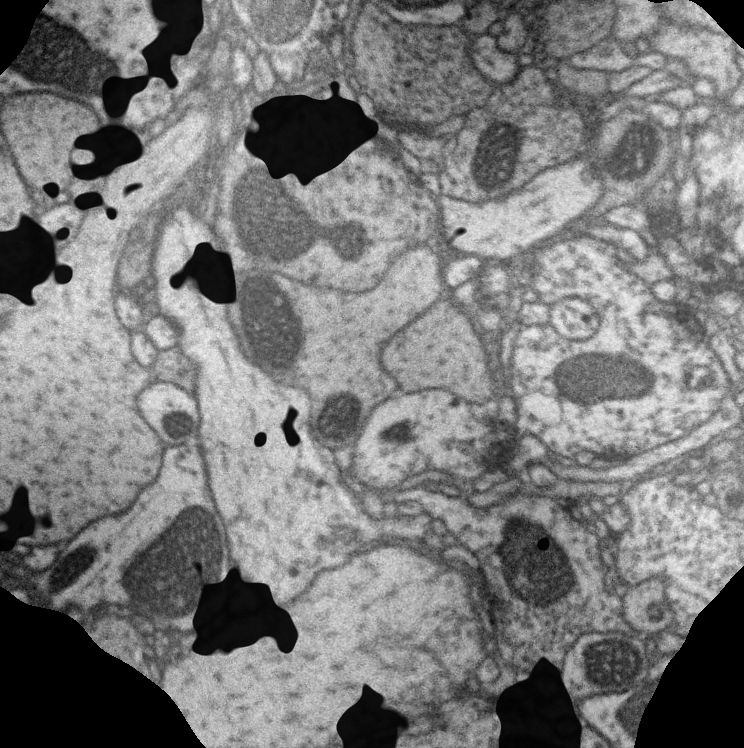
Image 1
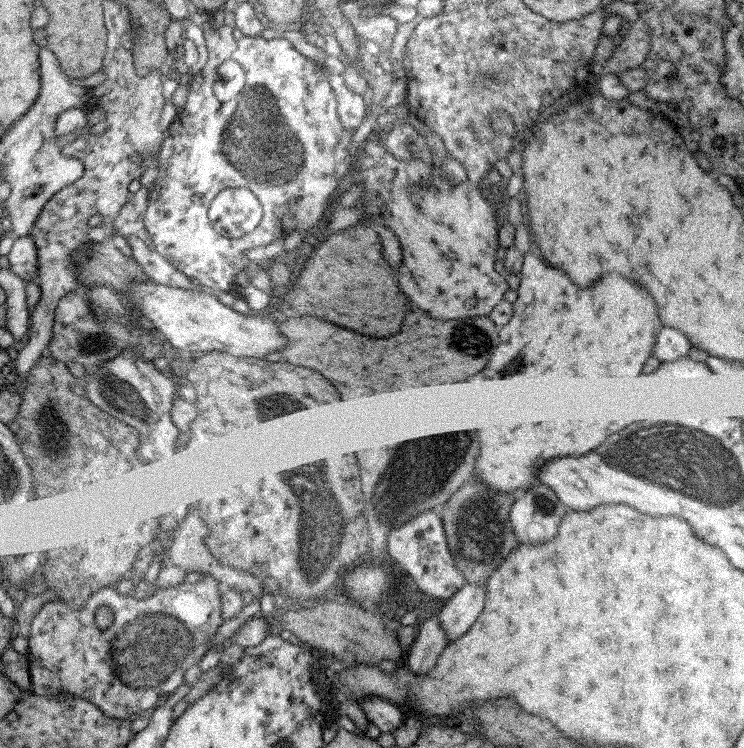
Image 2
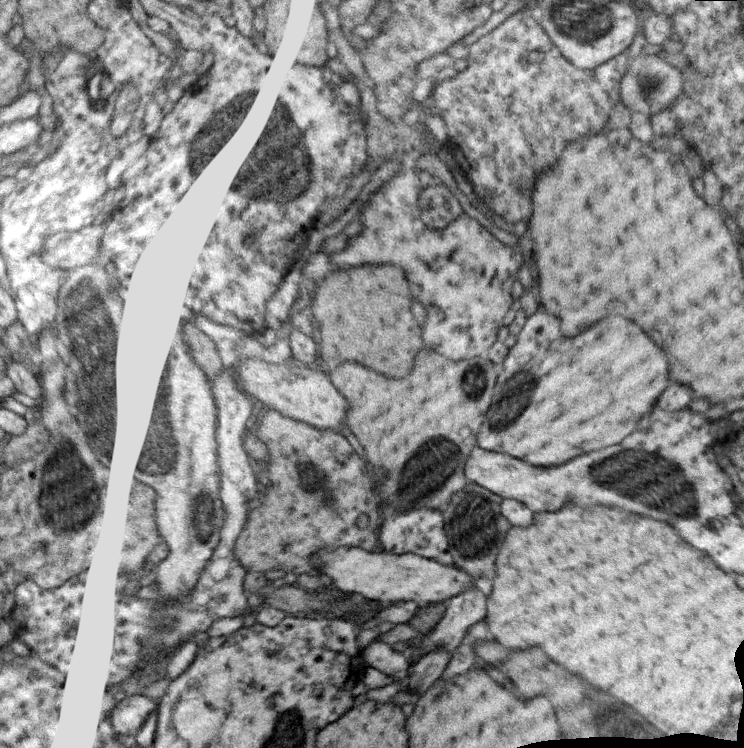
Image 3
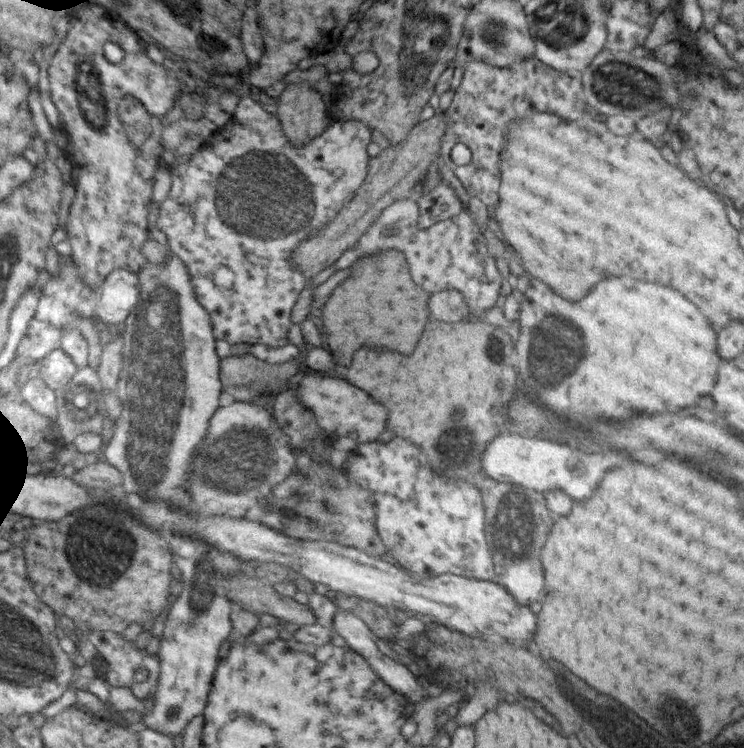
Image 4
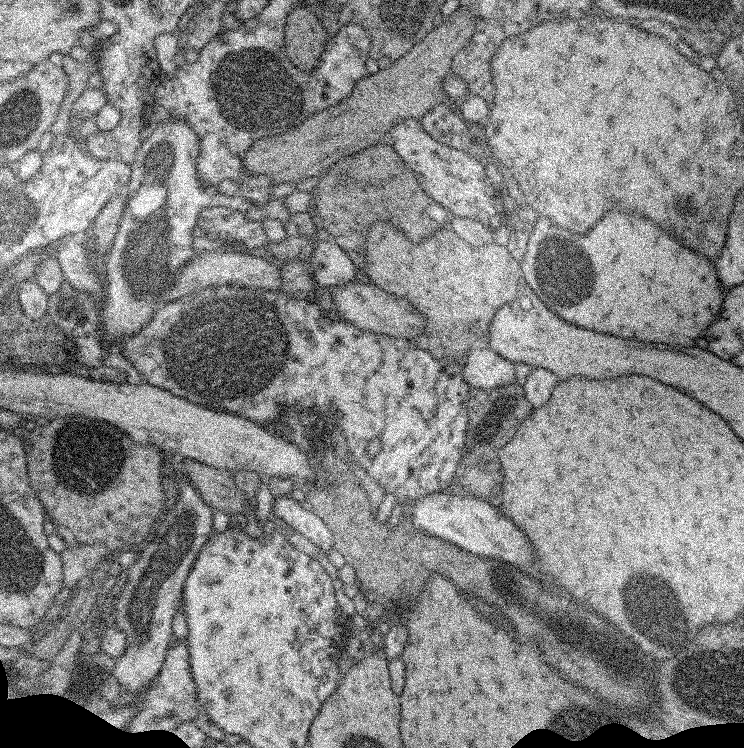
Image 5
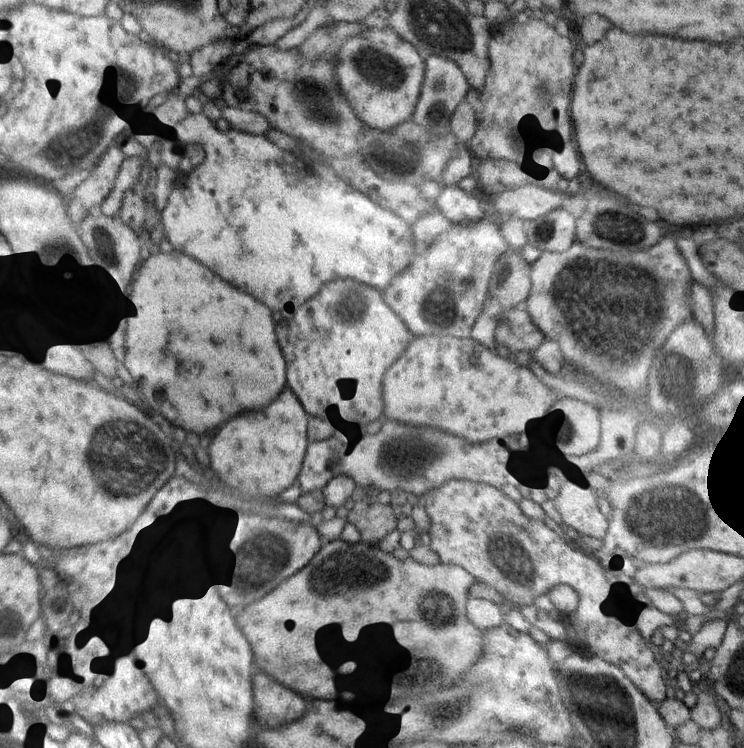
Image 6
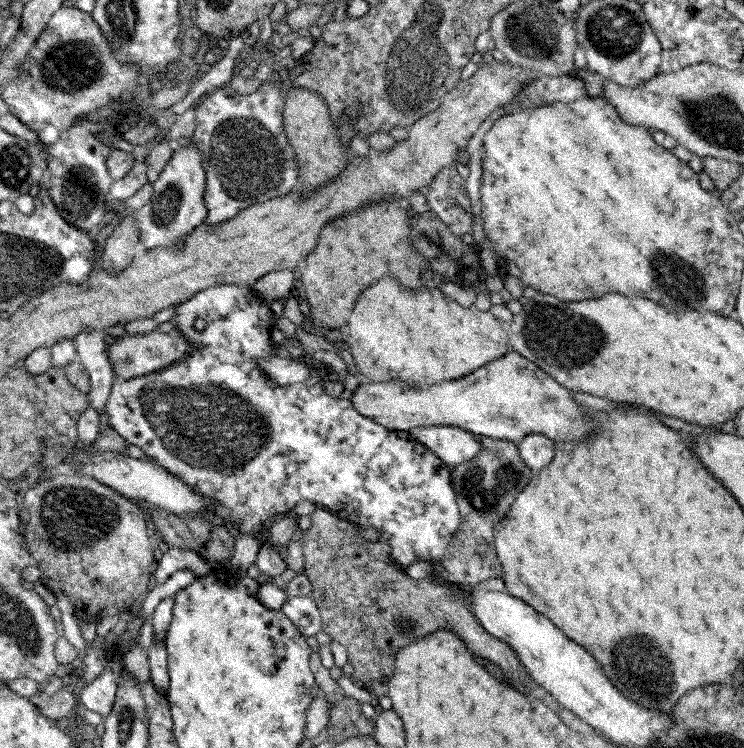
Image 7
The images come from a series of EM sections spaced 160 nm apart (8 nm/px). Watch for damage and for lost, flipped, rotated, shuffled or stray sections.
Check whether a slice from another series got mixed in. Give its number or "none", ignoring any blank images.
6

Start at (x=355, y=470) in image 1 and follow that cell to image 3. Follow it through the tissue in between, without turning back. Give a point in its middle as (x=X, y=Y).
(x=467, y=282)

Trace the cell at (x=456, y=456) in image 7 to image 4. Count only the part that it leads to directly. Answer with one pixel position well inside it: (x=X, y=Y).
(x=512, y=459)

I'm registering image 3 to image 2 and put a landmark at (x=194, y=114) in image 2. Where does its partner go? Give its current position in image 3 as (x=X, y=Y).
(x=183, y=125)

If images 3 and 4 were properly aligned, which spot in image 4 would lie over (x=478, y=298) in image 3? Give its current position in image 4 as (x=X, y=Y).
(x=469, y=273)

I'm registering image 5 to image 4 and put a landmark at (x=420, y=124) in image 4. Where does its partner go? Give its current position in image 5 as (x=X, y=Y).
(x=414, y=41)

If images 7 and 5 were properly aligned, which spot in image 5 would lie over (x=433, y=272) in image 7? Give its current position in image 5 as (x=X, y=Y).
(x=450, y=201)

